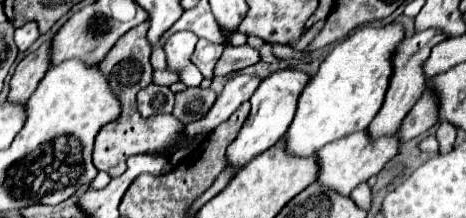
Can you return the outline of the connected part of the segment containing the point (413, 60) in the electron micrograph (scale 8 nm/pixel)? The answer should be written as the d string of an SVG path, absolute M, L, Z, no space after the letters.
M427 28L423 32L415 32L411 38L405 38L399 44L399 52L393 56L393 76L391 76L391 82L389 82L389 90L387 90L383 108L379 110L379 114L373 118L373 122L367 128L367 132L373 138L385 136L385 134L395 134L395 130L401 126L403 118L409 114L409 110L415 106L415 102L421 98L421 94L425 90L425 80L427 80L427 76L423 76L425 60L429 58L431 48L435 44L443 42L445 38L449 38L445 32L439 32L437 28Z

